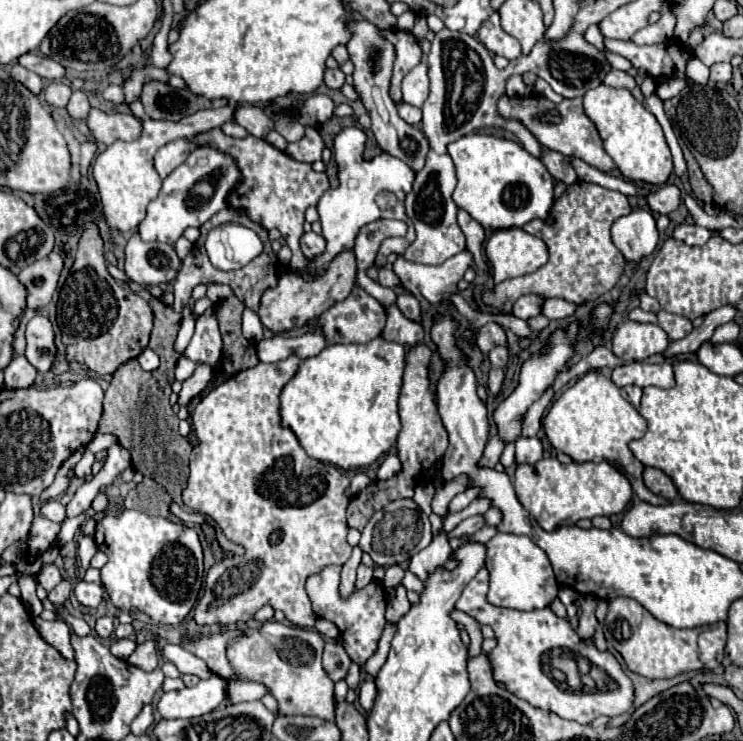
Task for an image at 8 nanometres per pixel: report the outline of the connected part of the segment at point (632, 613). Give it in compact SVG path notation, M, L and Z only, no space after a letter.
M617 597L609 601L609 611L603 621L605 639L621 653L627 667L649 679L669 679L685 671L717 669L725 655L727 641L726 622L714 625L678 629L655 619L647 609L643 609L635 599Z

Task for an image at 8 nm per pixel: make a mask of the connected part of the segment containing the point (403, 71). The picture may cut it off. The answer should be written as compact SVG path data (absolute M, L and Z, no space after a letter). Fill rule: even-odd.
M385 29L381 31L383 39L389 39L395 47L395 65L393 65L393 77L391 77L391 87L389 87L389 97L395 103L401 103L401 79L411 71L419 61L421 61L421 47L417 39L411 33L405 31L395 31L395 29Z

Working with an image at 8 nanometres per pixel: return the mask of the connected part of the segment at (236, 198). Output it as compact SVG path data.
M211 129L195 135L191 141L195 141L199 147L211 147L219 153L225 153L237 161L241 179L237 181L235 189L227 197L229 207L247 215L251 221L263 227L279 229L281 237L293 251L295 269L303 271L303 267L307 265L307 259L299 251L299 235L303 235L303 223L305 223L303 213L307 207L317 205L319 197L329 189L327 175L317 173L311 167L311 163L291 159L285 151L253 135L237 139L237 137L227 137L221 129Z

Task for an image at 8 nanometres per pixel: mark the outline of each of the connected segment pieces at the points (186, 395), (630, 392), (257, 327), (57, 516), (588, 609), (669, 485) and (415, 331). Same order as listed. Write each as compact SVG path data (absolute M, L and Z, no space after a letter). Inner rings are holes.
M197 365L193 377L183 383L183 389L181 389L181 393L179 393L179 405L181 405L181 407L187 407L189 401L207 387L207 383L209 383L211 377L213 377L213 369L211 369L211 367Z
M633 385L621 387L621 395L623 395L635 409L639 409L639 401L641 401L641 395L643 395L643 391L641 391L639 387L633 387Z
M245 308L243 311L243 335L253 343L259 343L261 341L259 337L263 335L263 325L261 325L259 317L249 308Z
M47 501L47 503L43 503L41 513L43 513L47 519L55 521L55 523L63 523L63 521L67 519L65 507L63 507L59 501Z
M581 597L581 617L579 617L579 627L577 633L585 641L593 641L595 629L599 627L599 621L595 619L595 599L593 597Z
M645 467L643 471L643 483L649 491L653 491L655 495L661 495L669 501L673 501L677 497L677 489L673 485L673 481L659 469L653 469L653 467Z
M395 305L395 307L389 307L387 311L387 325L381 337L387 341L397 341L401 345L411 345L423 339L423 323L407 319Z

